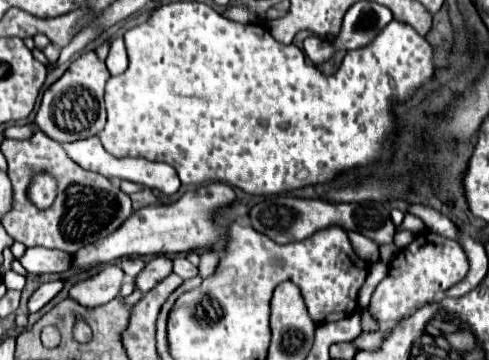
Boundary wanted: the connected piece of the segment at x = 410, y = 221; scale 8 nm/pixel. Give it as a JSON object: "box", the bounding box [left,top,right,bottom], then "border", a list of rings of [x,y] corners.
{"box":[397,213,425,233],"border":[[[405,213],[405,219],[403,219],[403,223],[397,227],[397,231],[403,231],[403,229],[409,229],[409,231],[413,231],[413,233],[419,233],[419,231],[423,231],[425,227],[423,227],[423,223],[421,223],[419,217],[415,217],[415,215],[411,215],[411,213]]]}

